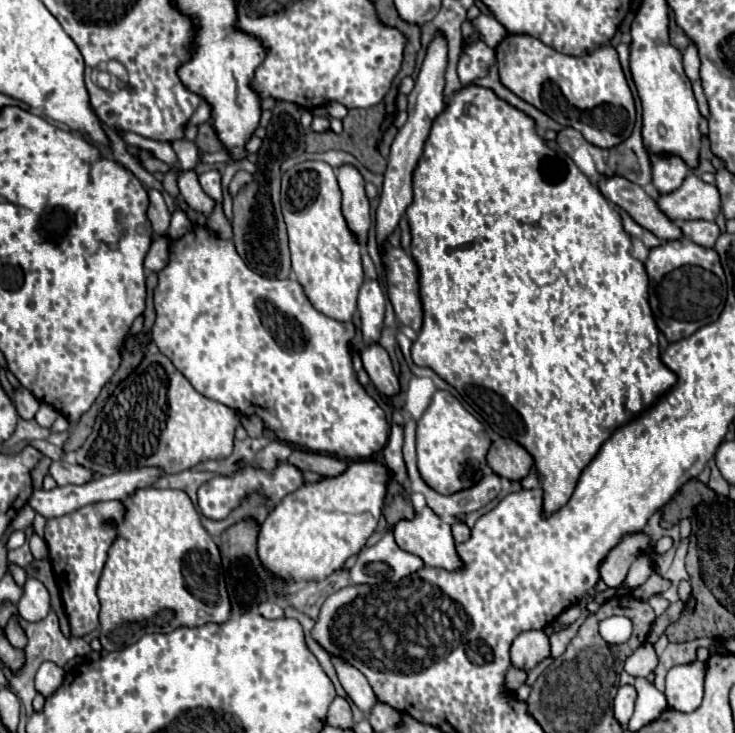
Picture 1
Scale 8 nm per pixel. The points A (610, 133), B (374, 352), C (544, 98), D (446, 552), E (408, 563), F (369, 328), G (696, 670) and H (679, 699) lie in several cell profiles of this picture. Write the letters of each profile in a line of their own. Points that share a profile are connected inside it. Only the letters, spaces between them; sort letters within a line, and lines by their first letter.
A C
B
D
E
F
G H

